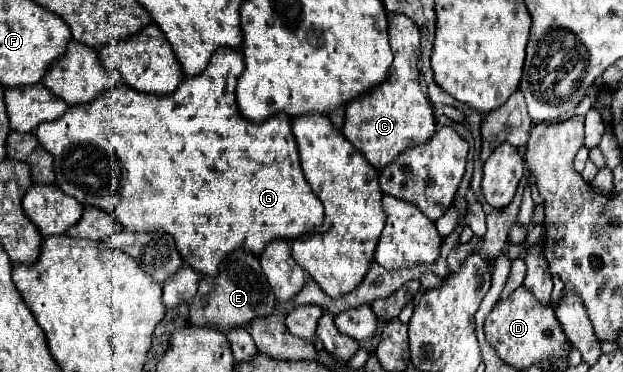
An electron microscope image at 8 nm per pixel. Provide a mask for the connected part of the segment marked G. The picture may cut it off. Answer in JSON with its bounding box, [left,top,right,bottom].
[36,46,324,274]

